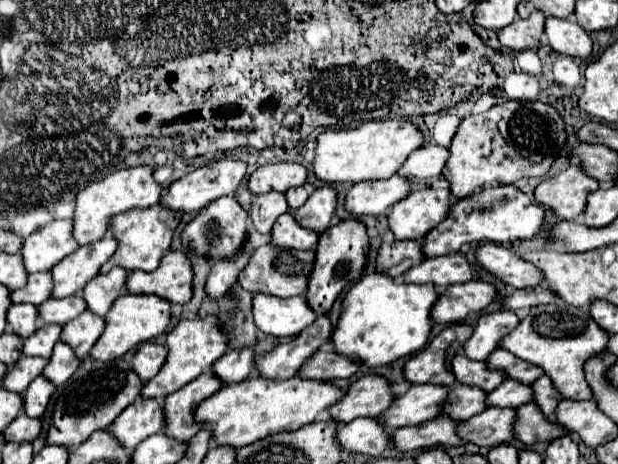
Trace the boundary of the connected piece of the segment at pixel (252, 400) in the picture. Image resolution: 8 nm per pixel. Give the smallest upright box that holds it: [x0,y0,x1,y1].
[194,375,344,447]

